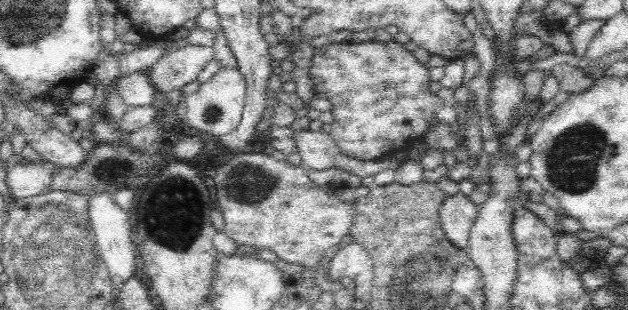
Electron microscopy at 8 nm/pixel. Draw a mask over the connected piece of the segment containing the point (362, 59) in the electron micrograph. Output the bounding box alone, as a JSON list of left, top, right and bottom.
[310,40,442,161]

